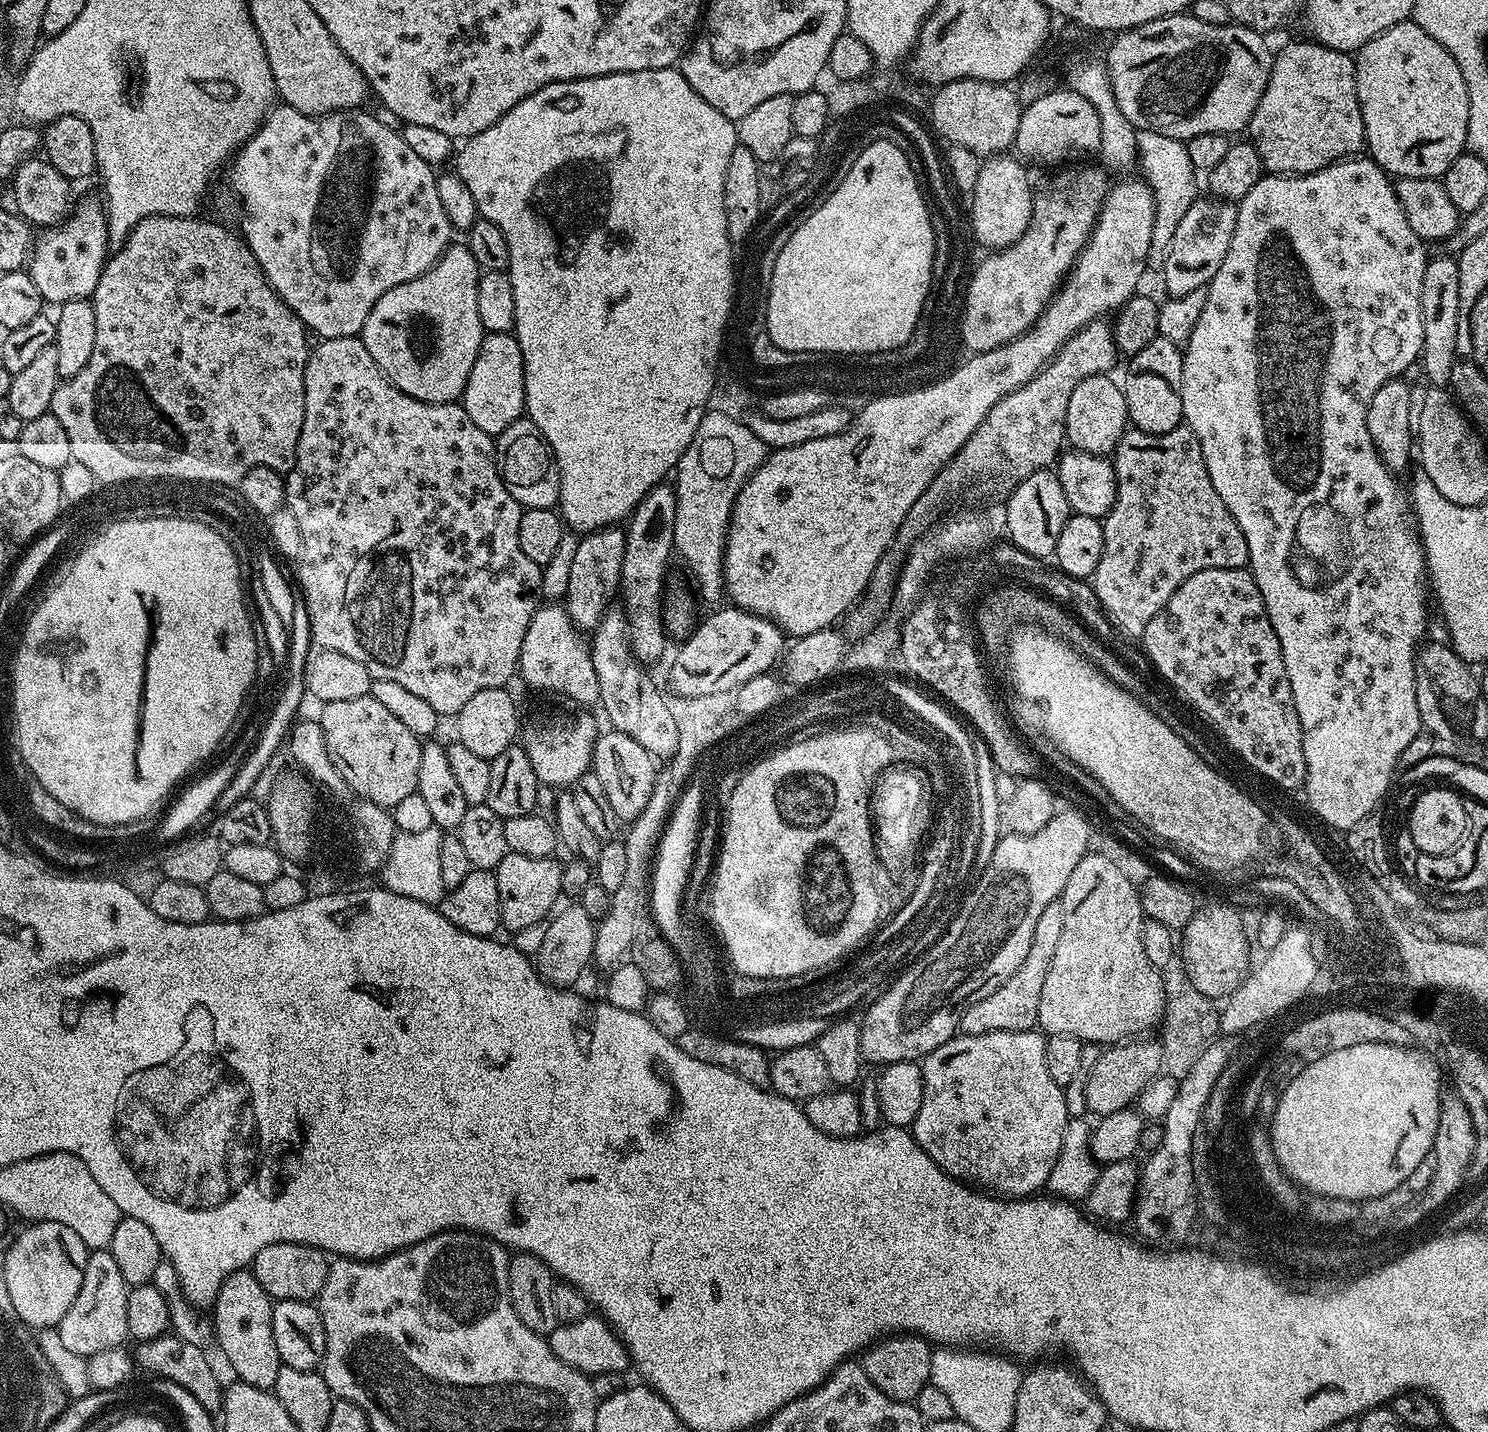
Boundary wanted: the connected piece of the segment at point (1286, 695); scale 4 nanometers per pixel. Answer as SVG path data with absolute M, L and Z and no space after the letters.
M1211 568L1186 578L1186 582L1182 582L1182 586L1178 586L1178 590L1174 590L1170 602L1166 602L1166 606L1162 606L1162 610L1158 614L1154 614L1154 618L1150 618L1142 637L1142 643L1144 643L1142 652L1150 661L1151 667L1156 667L1160 671L1161 678L1169 680L1196 707L1197 714L1202 719L1209 720L1224 735L1225 742L1236 751L1235 755L1239 759L1255 764L1256 767L1261 768L1261 772L1276 777L1280 783L1296 784L1296 781L1300 780L1303 772L1304 753L1302 722L1298 718L1298 710L1294 706L1294 694L1290 690L1290 678L1286 674L1286 662L1282 658L1282 646L1278 642L1278 634L1274 634L1274 626L1266 614L1266 602L1258 590L1256 579L1252 577L1248 568Z

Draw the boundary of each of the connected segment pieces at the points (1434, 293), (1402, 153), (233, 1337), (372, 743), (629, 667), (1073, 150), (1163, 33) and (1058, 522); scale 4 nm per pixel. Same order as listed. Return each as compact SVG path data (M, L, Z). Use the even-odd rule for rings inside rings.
M1433 255L1426 266L1426 274L1422 274L1422 350L1419 367L1424 367L1424 376L1429 385L1444 386L1451 381L1452 367L1456 361L1458 346L1458 263L1451 255Z
M1412 19L1398 22L1398 26L1390 26L1382 34L1375 36L1366 46L1362 46L1360 51L1355 53L1356 62L1356 89L1358 90L1358 102L1362 110L1362 122L1364 123L1364 142L1367 155L1379 167L1384 169L1392 178L1426 178L1434 180L1443 178L1446 170L1450 170L1450 162L1458 158L1466 151L1466 126L1470 126L1470 94L1466 94L1466 81L1462 79L1462 70L1458 70L1458 62L1450 58L1450 54L1422 26L1418 26Z
M240 1268L230 1274L216 1295L216 1303L211 1309L211 1323L214 1325L214 1340L220 1343L220 1352L228 1359L232 1372L241 1384L255 1388L275 1389L278 1370L282 1366L278 1349L274 1346L274 1326L272 1325L271 1296L262 1290L258 1278L248 1268Z
M371 694L347 702L330 702L319 710L318 723L330 762L334 762L345 785L352 787L361 801L390 810L416 792L422 740L410 734L390 710L384 709Z
M609 607L604 617L591 629L590 651L594 674L598 674L599 703L604 704L604 712L612 723L609 725L617 732L630 734L630 738L634 738L634 742L638 742L638 746L647 752L673 753L678 746L678 733L677 725L666 707L668 696L652 681L649 669L636 661L632 653L634 645L628 639L628 622L619 607Z
M1049 90L1036 101L1023 106L1014 145L1021 161L1029 165L1064 166L1069 162L1083 161L1080 159L1090 155L1091 152L1092 155L1099 153L1102 126L1098 126L1098 110L1094 110L1094 106L1090 106L1090 102L1082 98L1082 94L1071 90L1063 91Z
M1177 14L1174 16L1163 16L1154 22L1146 22L1137 28L1129 28L1127 32L1121 32L1115 37L1112 44L1112 53L1106 56L1106 67L1108 69L1108 81L1114 90L1114 98L1130 118L1130 122L1141 132L1153 132L1154 134L1166 134L1166 138L1183 140L1185 142L1192 140L1202 134L1233 134L1232 132L1243 133L1247 129L1249 122L1252 120L1254 110L1266 90L1266 82L1270 82L1272 73L1272 61L1274 59L1273 49L1268 49L1268 44L1261 33L1255 32L1253 28L1244 28L1241 24L1231 23L1226 26L1210 26L1210 22L1198 22L1191 14Z
M1045 470L1030 474L1015 488L1004 508L1006 536L1027 554L1039 558L1048 558L1056 551L1058 534L1062 534L1062 526L1066 526L1070 509L1066 502L1066 494L1062 494L1062 482L1055 471Z

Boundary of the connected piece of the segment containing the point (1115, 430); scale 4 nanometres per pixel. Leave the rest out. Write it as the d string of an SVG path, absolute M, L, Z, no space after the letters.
M1108 374L1091 376L1082 378L1082 382L1074 386L1074 394L1070 394L1070 402L1066 406L1068 417L1064 419L1064 427L1067 443L1075 451L1111 457L1116 451L1118 442L1124 437L1130 424L1128 407L1123 387L1117 381L1115 384L1112 378Z

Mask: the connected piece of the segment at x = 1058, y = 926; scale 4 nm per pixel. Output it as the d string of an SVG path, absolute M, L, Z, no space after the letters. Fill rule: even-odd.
M1063 899L1050 902L1046 910L1042 910L1042 918L1038 918L1038 926L1034 930L1034 938L1030 946L1030 954L1018 970L990 998L982 998L982 1002L974 1002L962 1014L960 1019L960 1032L965 1036L977 1036L978 1034L990 1034L991 1032L1030 1032L1039 1025L1038 1002L1042 1002L1042 985L1046 983L1048 963L1052 960L1054 950L1058 946L1058 938L1062 934L1062 922L1064 921Z

